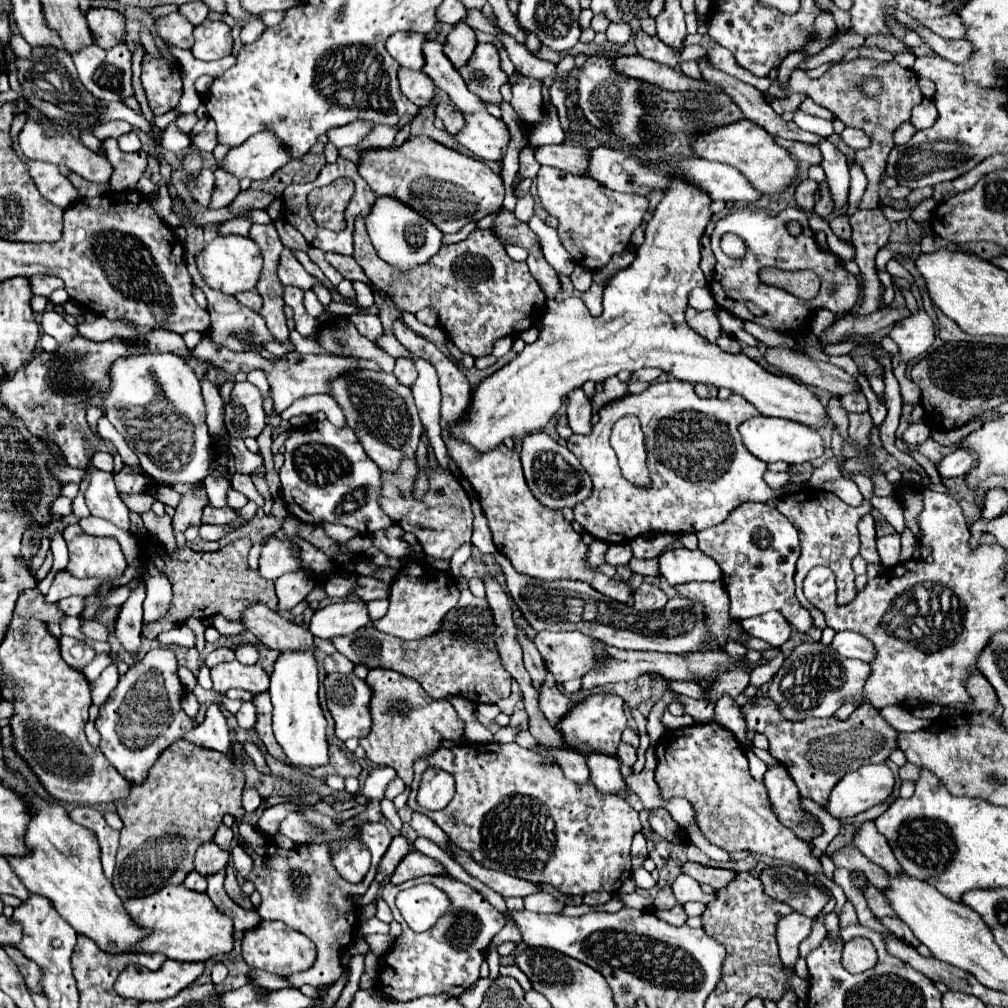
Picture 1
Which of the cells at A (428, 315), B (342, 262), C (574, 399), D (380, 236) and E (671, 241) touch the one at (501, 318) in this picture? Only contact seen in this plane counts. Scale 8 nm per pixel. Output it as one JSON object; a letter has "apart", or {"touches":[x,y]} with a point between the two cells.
{"A":{"touches":[434,309]},"B":{"touches":[361,268]},"C":"apart","D":{"touches":[383,259]},"E":{"touches":[543,311]}}

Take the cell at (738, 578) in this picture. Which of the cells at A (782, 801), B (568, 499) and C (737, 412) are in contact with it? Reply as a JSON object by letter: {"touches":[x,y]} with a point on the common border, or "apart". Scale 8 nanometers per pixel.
{"A":"apart","B":"apart","C":{"touches":[734,509]}}

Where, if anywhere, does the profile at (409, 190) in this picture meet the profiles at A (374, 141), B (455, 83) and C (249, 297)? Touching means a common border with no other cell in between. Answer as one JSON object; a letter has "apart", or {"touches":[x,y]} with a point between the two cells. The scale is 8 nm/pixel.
{"A":{"touches":[375,149]},"B":"apart","C":"apart"}

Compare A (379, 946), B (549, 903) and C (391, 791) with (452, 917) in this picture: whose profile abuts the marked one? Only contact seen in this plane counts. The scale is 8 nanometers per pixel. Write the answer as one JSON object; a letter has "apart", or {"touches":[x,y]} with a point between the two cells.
{"A":{"touches":[388,949]},"B":"apart","C":"apart"}

